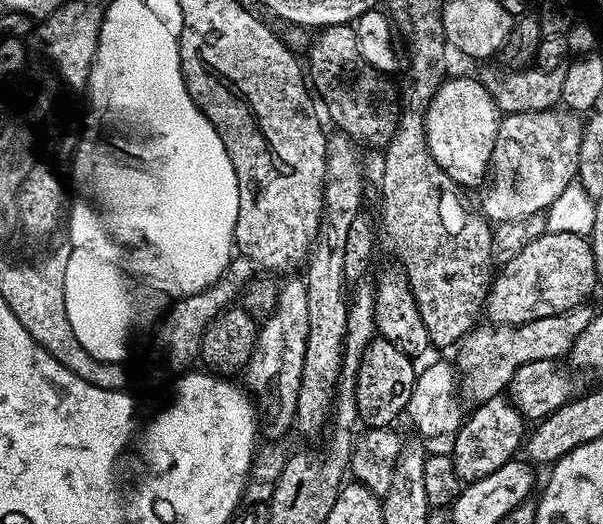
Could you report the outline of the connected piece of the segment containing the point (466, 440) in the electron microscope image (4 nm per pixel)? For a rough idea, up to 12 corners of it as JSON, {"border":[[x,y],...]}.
{"border":[[503,394],[487,396],[451,440],[470,484],[514,459],[526,420]]}

